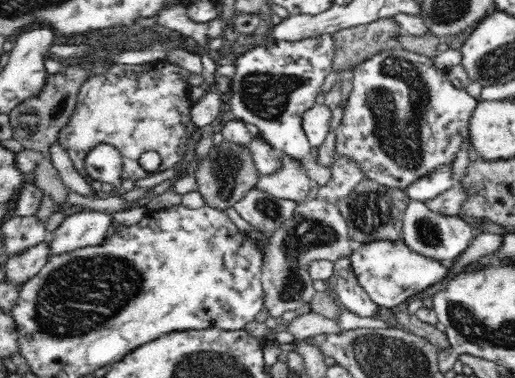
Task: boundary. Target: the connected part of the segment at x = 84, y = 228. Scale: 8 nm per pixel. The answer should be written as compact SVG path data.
M82 211L64 218L63 222L48 234L47 260L54 256L70 254L84 246L96 246L106 240L110 214L100 211Z

